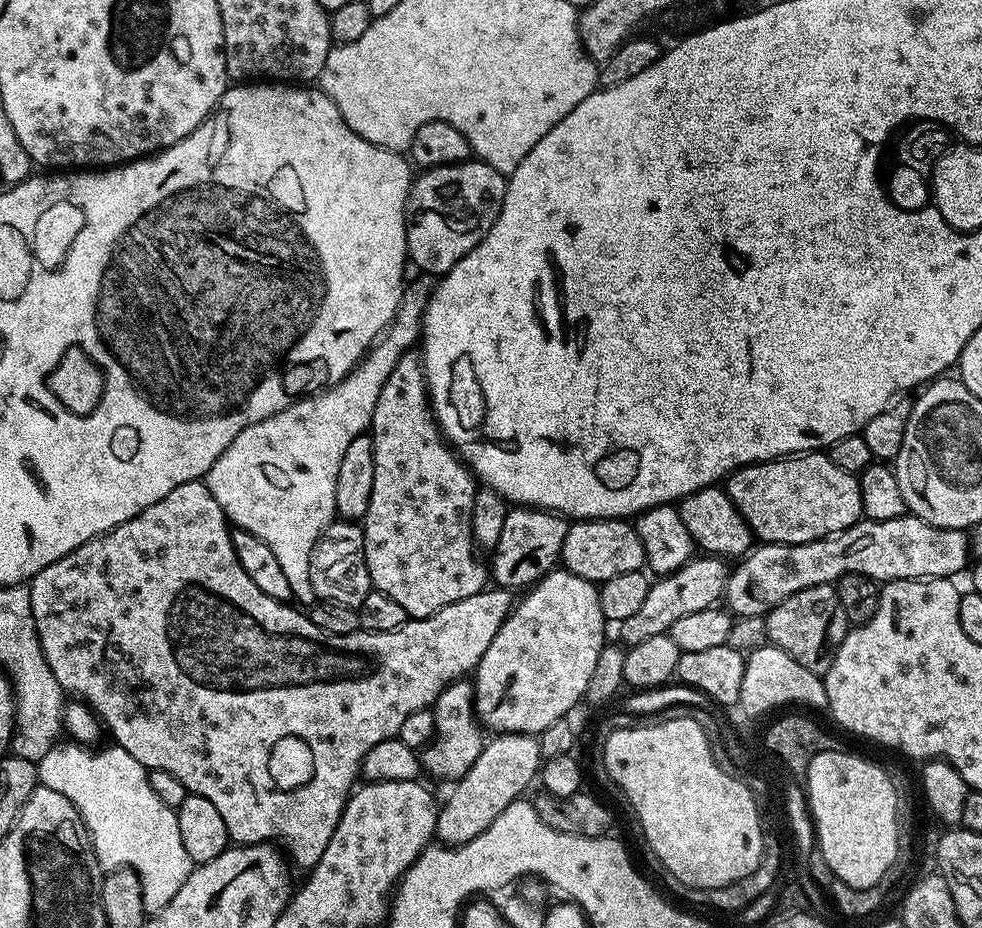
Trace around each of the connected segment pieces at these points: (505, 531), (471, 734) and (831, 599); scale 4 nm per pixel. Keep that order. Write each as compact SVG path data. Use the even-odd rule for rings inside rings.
M516 506L506 514L498 546L491 549L490 576L495 587L527 590L561 563L562 542L566 542L569 521L565 517L531 506Z
M468 678L454 681L450 686L446 686L446 690L442 690L442 694L438 694L431 709L436 723L436 735L429 744L419 749L421 769L427 775L429 772L440 780L457 782L474 766L475 759L482 754L486 743L485 729L476 719L475 683Z
M819 584L798 590L798 594L790 594L790 598L771 608L766 617L768 644L773 648L781 648L790 654L790 658L794 658L794 662L806 666L806 670L821 678L830 670L830 662L834 662L834 654L849 627L832 584Z

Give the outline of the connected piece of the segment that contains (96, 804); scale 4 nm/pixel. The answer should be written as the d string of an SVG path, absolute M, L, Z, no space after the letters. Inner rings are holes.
M75 742L54 745L50 754L38 761L39 783L66 794L74 802L88 827L101 869L133 868L144 886L145 909L166 906L194 867L186 846L182 846L176 810L162 806L154 790L150 790L149 769L130 758L126 750L115 746L99 748Z

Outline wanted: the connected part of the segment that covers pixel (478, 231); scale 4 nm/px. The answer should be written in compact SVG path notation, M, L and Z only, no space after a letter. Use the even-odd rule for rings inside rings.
M479 158L421 171L413 179L408 195L406 242L409 261L433 278L450 271L482 242L490 226L494 226L507 189L506 177Z

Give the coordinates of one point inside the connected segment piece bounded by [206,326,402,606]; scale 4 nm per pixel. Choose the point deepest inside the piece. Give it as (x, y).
(276, 480)

